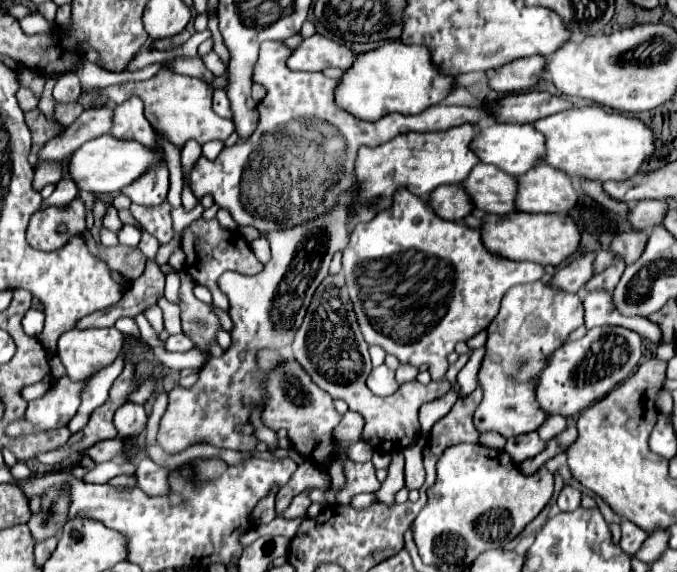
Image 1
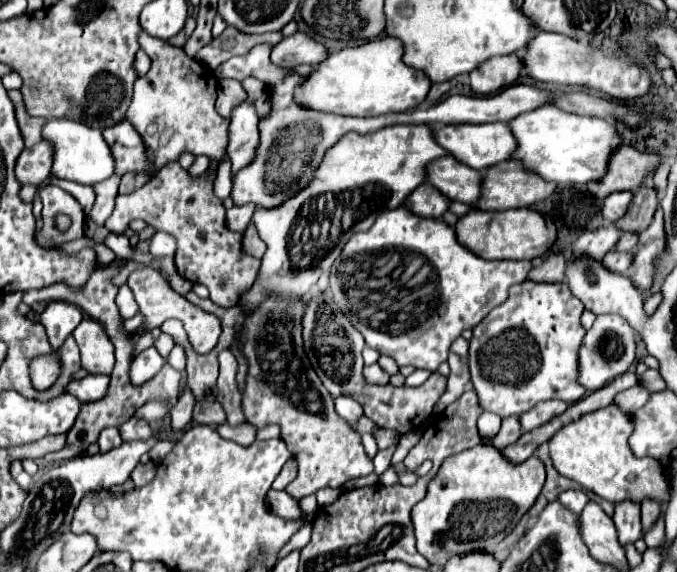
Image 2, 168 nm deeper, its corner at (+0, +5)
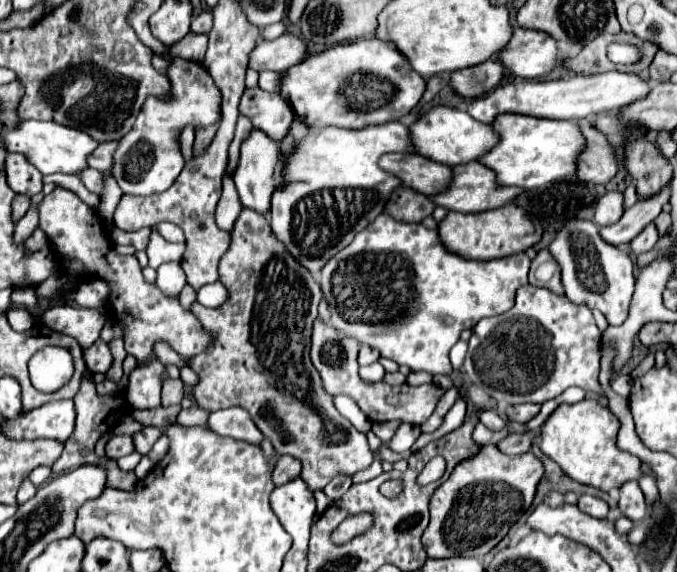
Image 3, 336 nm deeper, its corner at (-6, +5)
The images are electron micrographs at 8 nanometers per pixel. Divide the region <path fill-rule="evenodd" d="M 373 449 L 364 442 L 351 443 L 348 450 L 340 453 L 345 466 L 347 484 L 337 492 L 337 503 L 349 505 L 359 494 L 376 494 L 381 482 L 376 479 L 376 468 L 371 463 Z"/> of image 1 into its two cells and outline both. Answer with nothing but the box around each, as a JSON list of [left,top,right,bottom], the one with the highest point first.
[[347,442,373,463],[337,452,381,505]]

